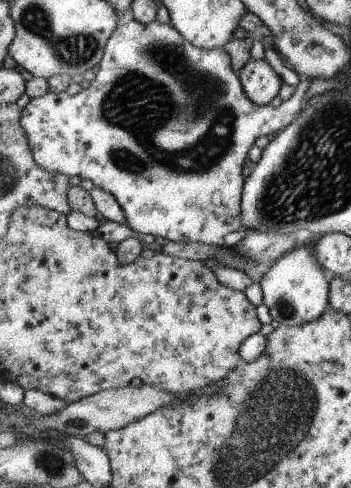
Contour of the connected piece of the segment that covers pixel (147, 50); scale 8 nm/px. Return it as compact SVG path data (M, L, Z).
M135 17L126 25L118 28L118 31L110 39L101 70L89 88L75 96L67 92L58 94L49 92L42 97L31 99L23 109L22 127L28 133L36 161L44 169L52 171L52 173L63 173L68 177L89 179L95 186L111 193L123 208L129 225L145 238L232 247L233 244L240 244L248 232L248 229L242 225L242 209L240 209L242 185L244 185L244 177L242 177L244 159L246 159L252 143L256 141L256 137L282 131L286 125L290 125L298 117L298 113L303 107L303 99L312 83L313 81L308 81L308 79L302 80L295 87L295 94L288 101L283 102L280 107L254 105L254 101L250 101L250 97L245 93L241 79L233 68L232 58L225 48L202 49L194 45L192 41L188 41L172 22L167 24L156 20L154 23L146 25Z

